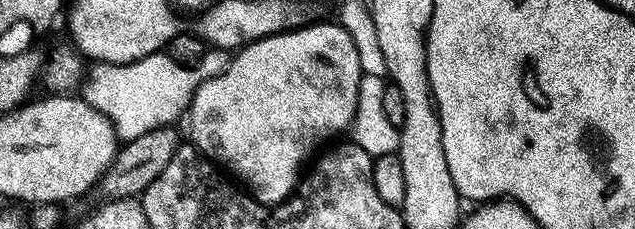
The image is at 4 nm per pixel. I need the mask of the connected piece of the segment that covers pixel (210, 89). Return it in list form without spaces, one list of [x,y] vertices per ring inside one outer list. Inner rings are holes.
[[[321,21],[268,35],[241,47],[230,57],[234,58],[229,67],[214,78],[206,77],[189,101],[187,119],[192,145],[204,157],[220,164],[226,171],[229,169],[234,174],[232,177],[265,206],[285,201],[297,189],[303,174],[301,162],[308,163],[314,157],[313,149],[324,147],[324,142],[340,130],[348,131],[357,111],[359,84],[363,77],[359,52],[355,52],[351,36],[340,24]],[[329,102],[337,102],[337,110]]]

